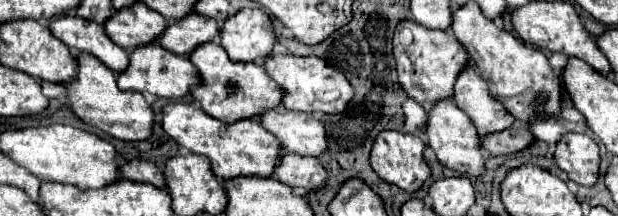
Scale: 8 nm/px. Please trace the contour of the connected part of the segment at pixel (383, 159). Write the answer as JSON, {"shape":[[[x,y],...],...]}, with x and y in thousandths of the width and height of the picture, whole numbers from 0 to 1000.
{"shape":[[[623,602],[610,620],[610,648],[604,657],[604,685],[600,685],[597,750],[617,833],[646,861],[655,889],[672,889],[697,806],[694,769],[684,741],[684,685],[688,685],[688,657],[678,630],[642,611],[642,602]]]}

